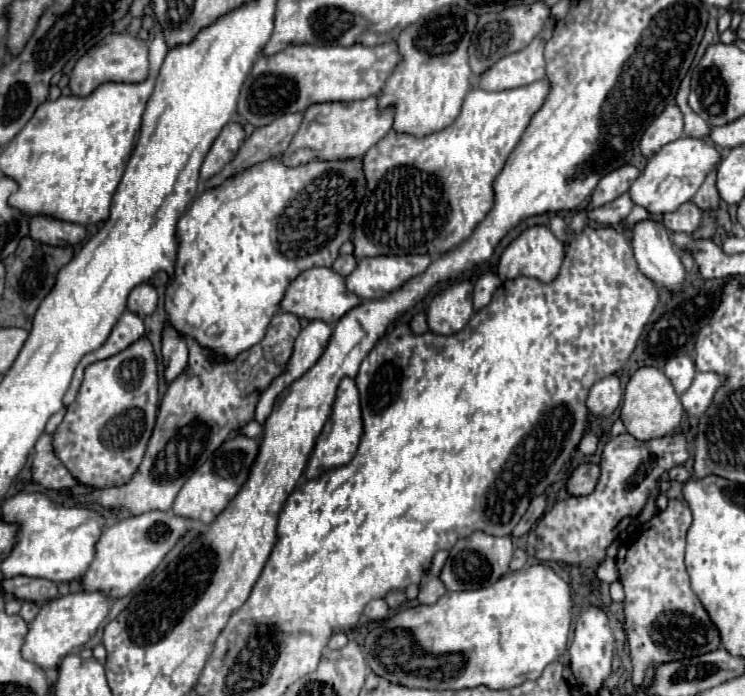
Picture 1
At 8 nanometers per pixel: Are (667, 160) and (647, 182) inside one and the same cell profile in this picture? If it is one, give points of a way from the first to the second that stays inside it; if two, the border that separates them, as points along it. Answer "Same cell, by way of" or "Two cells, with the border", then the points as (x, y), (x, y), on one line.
Same cell, by way of (653, 168)

